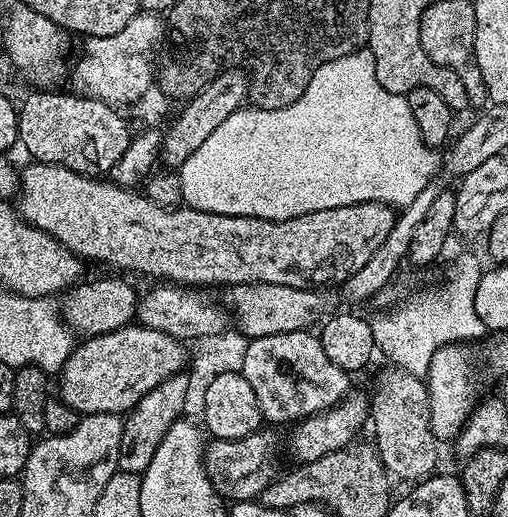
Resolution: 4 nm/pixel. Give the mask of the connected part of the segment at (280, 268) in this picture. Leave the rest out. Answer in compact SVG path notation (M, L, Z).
M34 161L29 165L33 166L20 171L19 189L19 199L21 198L19 213L26 222L32 222L40 230L47 232L55 240L59 240L72 254L76 254L82 260L90 258L93 262L106 262L107 265L118 266L121 270L133 269L138 270L141 274L150 274L151 277L157 278L153 280L165 279L173 284L186 284L197 288L209 288L205 286L215 286L217 284L230 287L243 282L266 282L267 284L287 284L291 288L307 290L310 288L329 288L332 287L332 282L344 284L353 273L359 272L367 260L370 260L371 256L378 251L379 246L383 244L383 240L387 239L387 234L391 232L395 219L394 207L385 206L382 202L364 202L363 204L351 204L339 208L313 210L309 214L295 216L291 220L279 220L278 222L263 220L262 218L248 218L247 216L223 216L222 214L212 214L202 210L161 206L158 202L152 202L149 195L144 192L138 192L136 189L127 186L116 186L114 182L110 182L101 176L76 174L74 170L68 170L67 167L58 166L52 162Z

